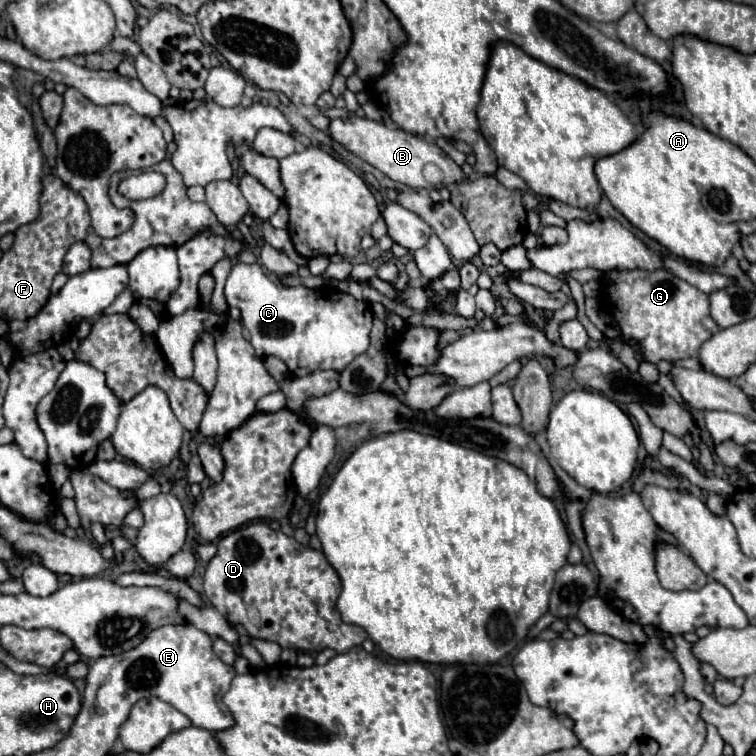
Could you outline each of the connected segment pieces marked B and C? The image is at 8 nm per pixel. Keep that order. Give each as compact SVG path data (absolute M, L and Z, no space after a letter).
M355 116L355 118L345 118L345 120L339 120L339 118L331 120L329 130L331 130L331 136L339 144L343 144L349 152L357 154L359 158L363 158L371 166L385 172L391 180L401 182L409 188L427 188L429 186L429 182L423 178L423 166L431 160L433 160L433 164L437 164L443 170L443 174L445 174L443 184L445 186L455 184L455 182L463 182L463 178L465 178L461 166L457 166L435 142L427 142L421 136L415 138L415 134L409 134L401 128L387 128L383 122Z
M237 262L231 268L227 284L225 284L225 300L229 306L235 306L241 310L241 322L245 320L245 328L253 334L251 344L253 344L257 356L263 358L263 354L273 354L273 356L281 358L293 376L307 376L315 370L329 370L329 368L345 370L355 360L355 354L357 356L363 354L369 346L373 314L371 314L371 306L367 302L355 300L351 294L345 294L345 292L337 292L337 290L333 292L331 288L321 288L321 292L309 290L303 286L285 288L281 284L271 282L263 274L259 264Z

